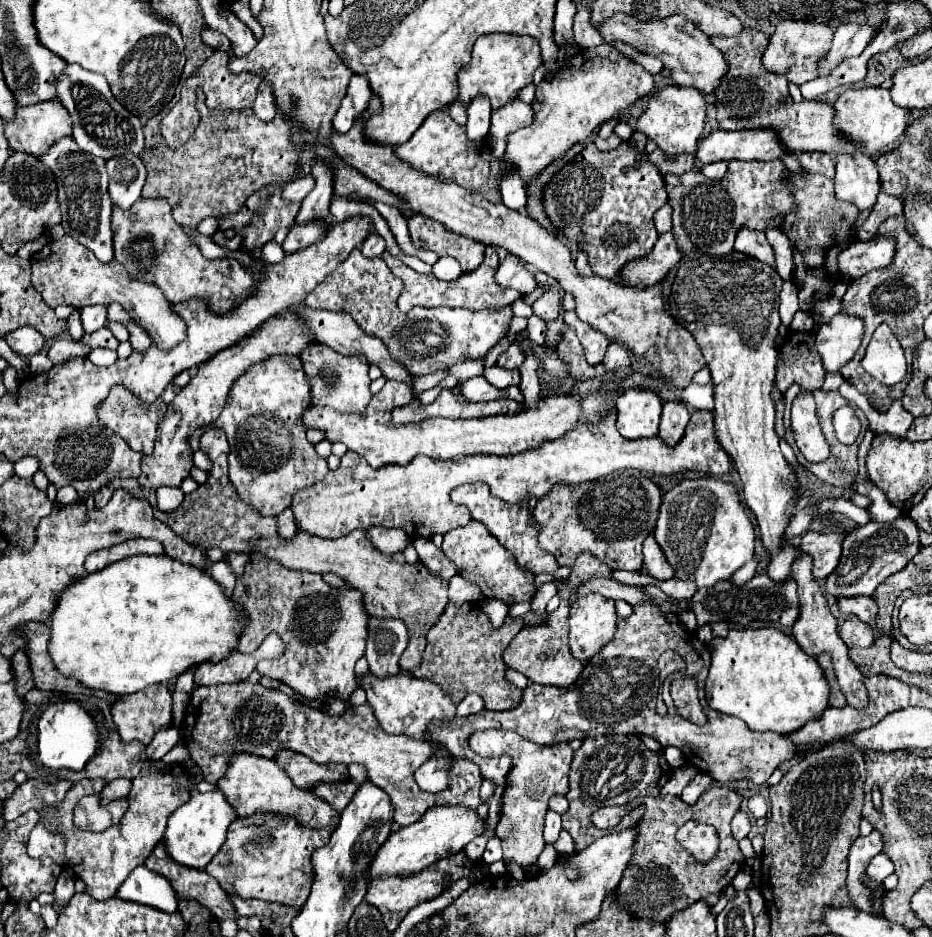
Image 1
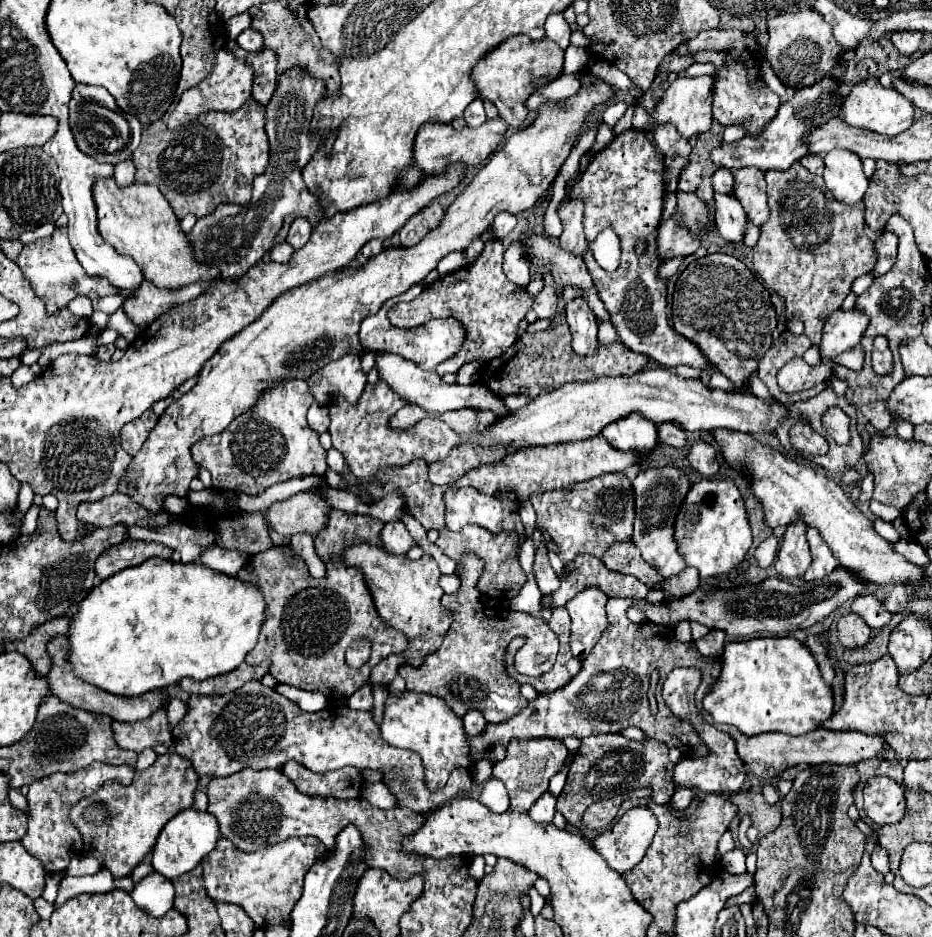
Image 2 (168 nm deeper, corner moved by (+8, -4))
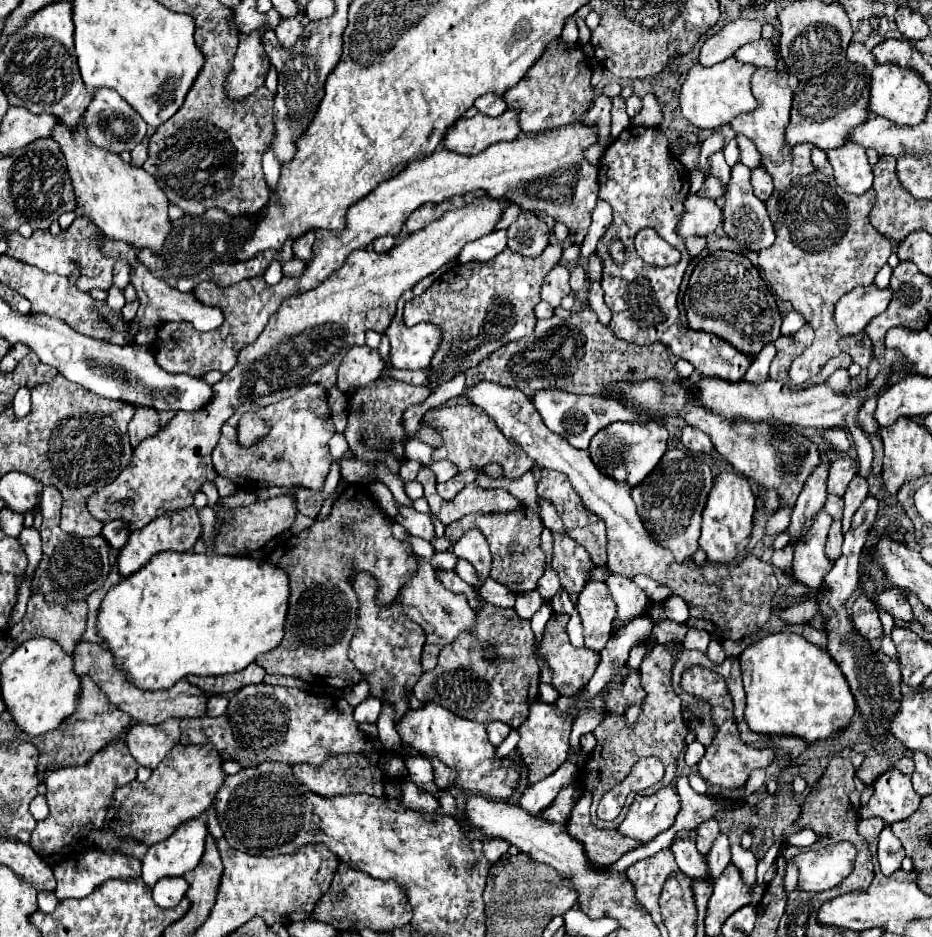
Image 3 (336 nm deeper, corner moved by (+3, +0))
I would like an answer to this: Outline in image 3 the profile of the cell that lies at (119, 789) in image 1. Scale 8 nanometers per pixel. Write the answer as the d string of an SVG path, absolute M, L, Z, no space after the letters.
M114 742L112 746L102 748L92 760L84 766L58 768L46 778L46 800L50 814L36 824L32 832L30 846L40 856L52 856L60 848L88 838L92 830L100 830L106 808L112 804L112 792L116 786L136 780L138 762L126 748L126 742Z

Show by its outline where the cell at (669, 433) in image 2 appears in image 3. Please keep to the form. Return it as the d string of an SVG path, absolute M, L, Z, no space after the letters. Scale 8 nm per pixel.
M684 426L682 428L682 436L680 436L680 442L686 446L686 450L690 452L710 452L714 446L708 438L708 434L704 434L702 430L698 428L692 428L692 426Z

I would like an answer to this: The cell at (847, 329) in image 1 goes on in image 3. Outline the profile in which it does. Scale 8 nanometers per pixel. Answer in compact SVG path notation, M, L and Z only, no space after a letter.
M874 286L854 288L852 292L844 294L834 306L834 320L840 336L860 334L874 316L882 314L890 298L892 292L888 288L878 290Z

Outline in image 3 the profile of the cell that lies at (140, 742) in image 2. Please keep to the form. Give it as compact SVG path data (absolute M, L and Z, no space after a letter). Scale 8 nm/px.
M168 718L160 726L136 722L128 734L126 744L130 754L138 764L156 768L160 760L178 744L180 740L180 718Z

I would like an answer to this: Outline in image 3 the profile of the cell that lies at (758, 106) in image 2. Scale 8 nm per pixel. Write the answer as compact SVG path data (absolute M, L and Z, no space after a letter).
M756 68L752 74L752 94L758 100L758 108L736 116L730 126L736 134L750 138L762 154L762 166L774 180L774 194L766 200L766 210L772 218L776 240L770 248L758 252L758 265L767 285L782 298L792 302L806 322L814 328L816 338L790 366L788 378L792 384L802 386L814 378L822 366L846 352L864 370L872 362L872 342L866 334L854 334L842 338L836 332L832 318L834 304L854 290L856 286L870 286L876 272L886 264L892 254L892 244L868 222L868 214L874 206L874 190L862 196L844 192L832 178L816 172L810 162L812 144L798 144L794 148L784 144L784 128L790 120L792 90L788 86L786 70Z

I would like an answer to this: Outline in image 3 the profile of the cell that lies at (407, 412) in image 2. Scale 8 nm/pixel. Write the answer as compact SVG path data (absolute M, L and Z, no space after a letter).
M458 398L458 404L444 404L440 408L432 408L428 420L432 426L440 428L444 436L444 446L432 452L432 460L450 460L458 466L458 470L468 470L472 466L480 468L498 462L504 468L506 478L518 478L532 468L532 460L524 454L524 450L514 450L516 446L504 438L492 418L468 400Z

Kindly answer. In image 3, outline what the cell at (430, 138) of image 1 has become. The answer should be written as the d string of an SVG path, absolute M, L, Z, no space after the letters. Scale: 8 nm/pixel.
M506 110L498 118L476 114L474 118L456 120L444 134L442 146L458 154L480 154L490 144L512 140L520 134L518 110Z

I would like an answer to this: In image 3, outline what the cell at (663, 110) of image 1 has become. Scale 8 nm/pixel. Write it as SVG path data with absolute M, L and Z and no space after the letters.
M734 58L718 62L716 66L692 66L684 86L680 90L680 112L682 116L701 129L716 129L728 124L734 116L754 110L756 98L750 92L750 76L756 70L752 64L742 64Z

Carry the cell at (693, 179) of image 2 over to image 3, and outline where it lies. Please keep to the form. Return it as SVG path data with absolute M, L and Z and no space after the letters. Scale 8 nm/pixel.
M708 174L708 176L704 178L704 186L702 186L702 190L698 192L698 196L706 196L706 198L710 198L710 200L718 200L720 196L724 196L724 192L726 192L726 188L722 188L722 184L720 184L712 174Z

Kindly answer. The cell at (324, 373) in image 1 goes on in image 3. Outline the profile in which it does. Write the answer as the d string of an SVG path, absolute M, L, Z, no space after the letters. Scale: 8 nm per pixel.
M352 346L338 368L336 388L346 392L352 386L368 386L382 374L382 370L384 362L378 350L372 350L368 346Z

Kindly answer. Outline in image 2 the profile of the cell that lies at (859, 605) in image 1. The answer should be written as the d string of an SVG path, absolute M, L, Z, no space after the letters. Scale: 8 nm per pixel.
M873 594L857 596L853 602L853 612L859 614L873 630L881 630L891 622L891 612L885 610L885 606Z

